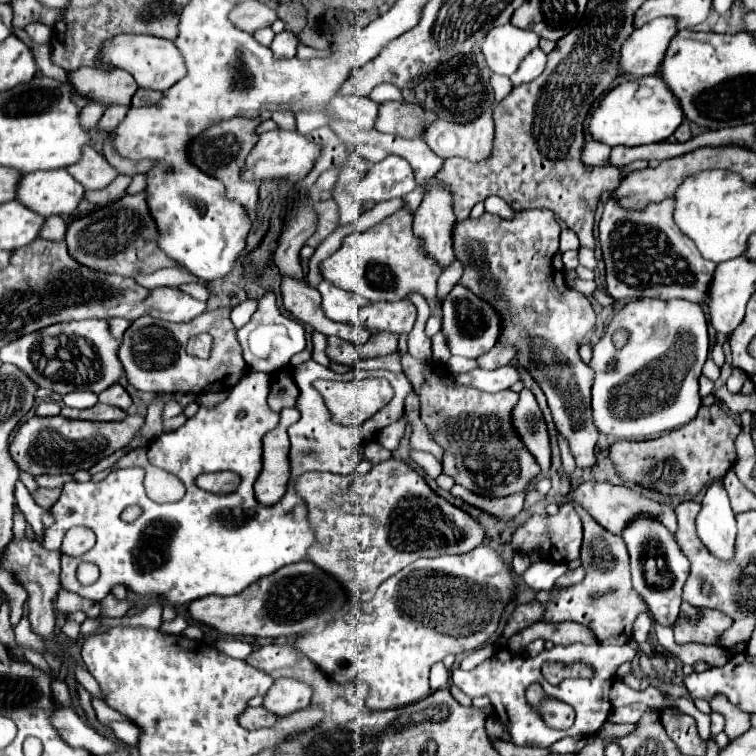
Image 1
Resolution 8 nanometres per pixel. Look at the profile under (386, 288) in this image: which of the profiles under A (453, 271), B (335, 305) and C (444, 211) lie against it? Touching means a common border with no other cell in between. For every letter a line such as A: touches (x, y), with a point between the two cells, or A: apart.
A: touches (436, 285)
B: touches (336, 286)
C: touches (423, 244)

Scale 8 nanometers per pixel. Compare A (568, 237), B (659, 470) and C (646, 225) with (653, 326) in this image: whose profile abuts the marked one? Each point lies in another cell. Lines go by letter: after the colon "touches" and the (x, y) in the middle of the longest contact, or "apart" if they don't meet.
A: apart
B: touches (663, 433)
C: touches (665, 299)

